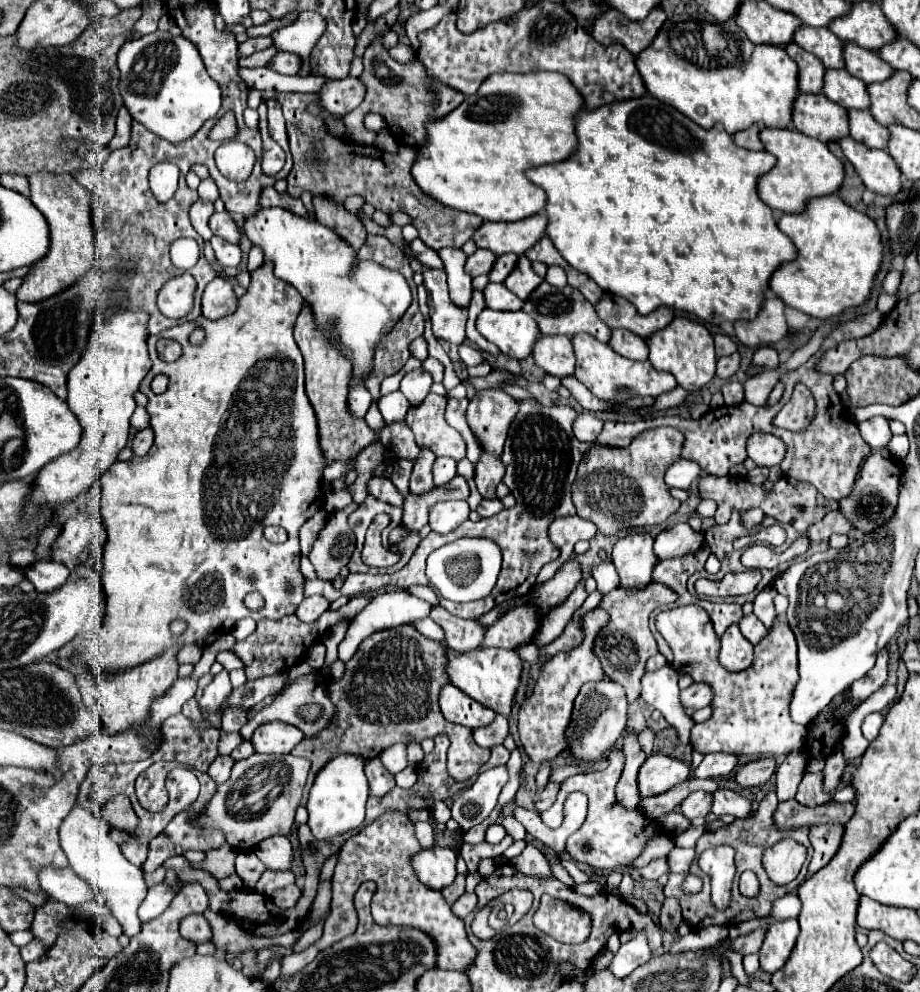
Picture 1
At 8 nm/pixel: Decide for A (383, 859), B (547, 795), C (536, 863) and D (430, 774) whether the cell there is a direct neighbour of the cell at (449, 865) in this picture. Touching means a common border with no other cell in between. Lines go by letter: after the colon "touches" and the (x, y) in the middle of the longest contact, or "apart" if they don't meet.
A: touches (419, 878)
B: apart
C: apart
D: apart

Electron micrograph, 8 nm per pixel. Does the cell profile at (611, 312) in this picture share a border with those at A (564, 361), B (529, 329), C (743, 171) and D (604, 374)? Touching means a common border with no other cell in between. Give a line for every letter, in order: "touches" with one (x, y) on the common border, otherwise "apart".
A: apart
B: apart
C: touches (635, 306)
D: apart

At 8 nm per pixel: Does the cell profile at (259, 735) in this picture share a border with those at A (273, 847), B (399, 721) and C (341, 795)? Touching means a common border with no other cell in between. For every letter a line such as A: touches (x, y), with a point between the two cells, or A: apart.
A: apart
B: touches (296, 744)
C: apart

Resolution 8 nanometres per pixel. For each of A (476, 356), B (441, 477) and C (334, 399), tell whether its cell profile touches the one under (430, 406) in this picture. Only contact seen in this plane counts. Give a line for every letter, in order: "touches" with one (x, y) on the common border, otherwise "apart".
A: apart
B: touches (448, 456)
C: touches (412, 431)

